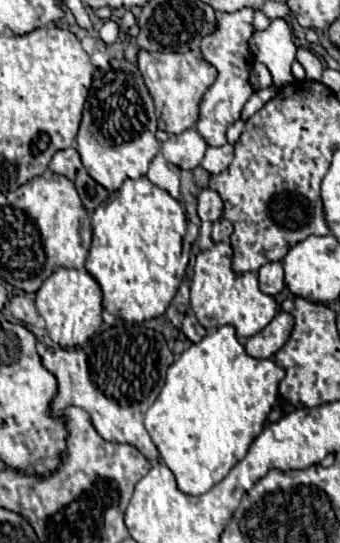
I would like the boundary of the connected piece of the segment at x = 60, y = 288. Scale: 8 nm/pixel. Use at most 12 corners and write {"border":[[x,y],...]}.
{"border":[[58,268],[36,292],[62,348],[102,324],[102,290],[86,270]]}

